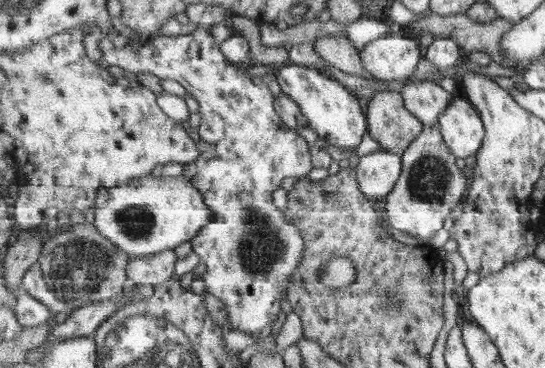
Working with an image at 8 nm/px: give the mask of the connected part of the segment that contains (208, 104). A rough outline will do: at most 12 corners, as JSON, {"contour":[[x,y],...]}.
{"contour":[[210,29],[102,59],[199,104],[193,239],[233,331],[274,326],[305,239],[310,144]]}

